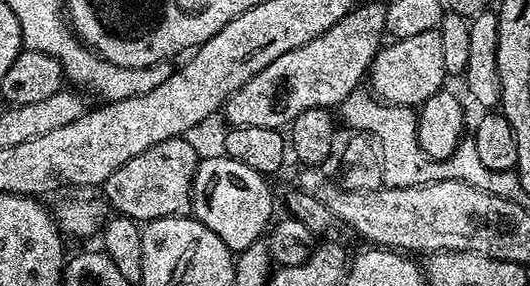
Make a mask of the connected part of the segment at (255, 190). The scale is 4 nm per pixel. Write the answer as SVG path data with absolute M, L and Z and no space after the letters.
M204 156L200 160L195 172L195 182L191 188L191 213L195 220L205 223L205 227L209 227L209 231L213 231L213 235L217 235L221 243L225 243L225 247L240 251L250 247L268 232L273 221L271 212L274 211L275 205L277 209L277 197L271 194L271 189L267 186L268 178L264 174L253 171L253 167L245 167L245 163L237 163L237 159L232 157L218 156Z

